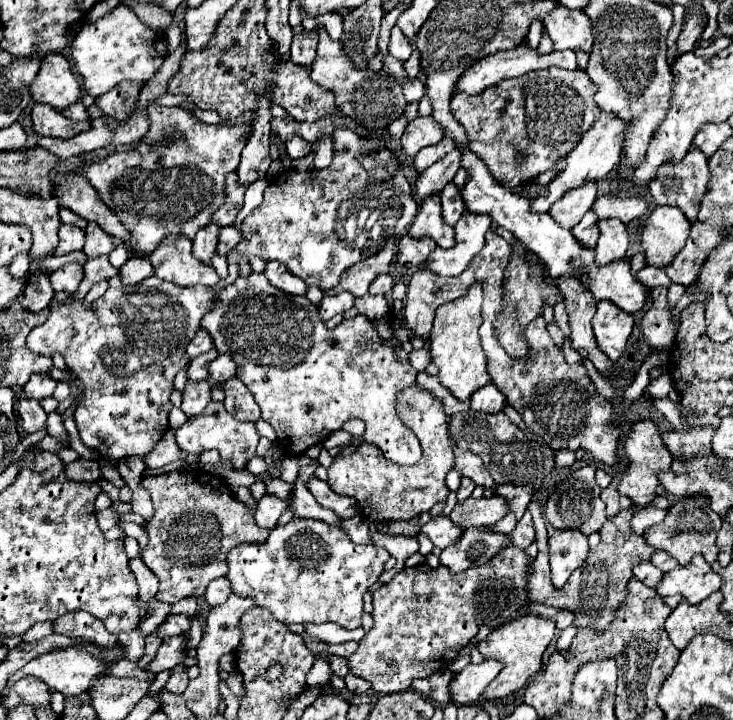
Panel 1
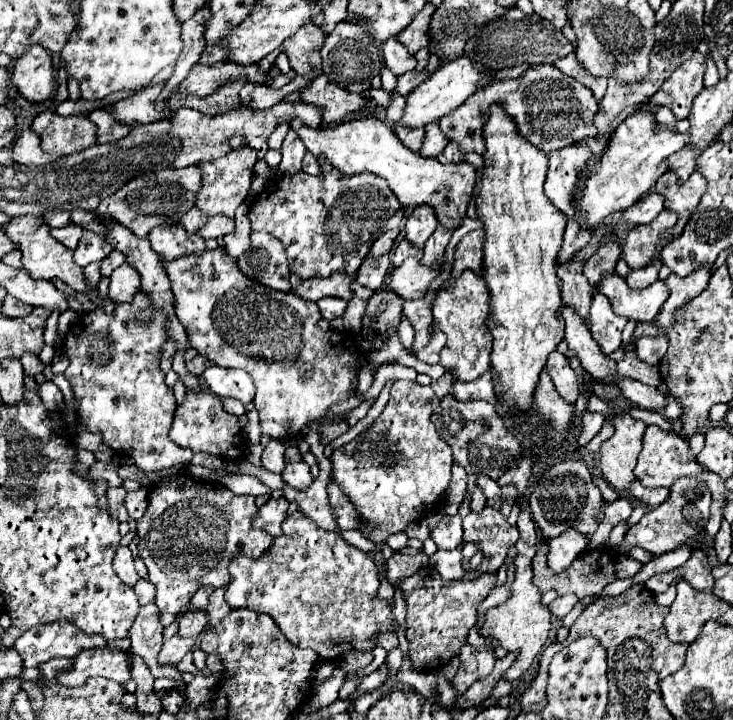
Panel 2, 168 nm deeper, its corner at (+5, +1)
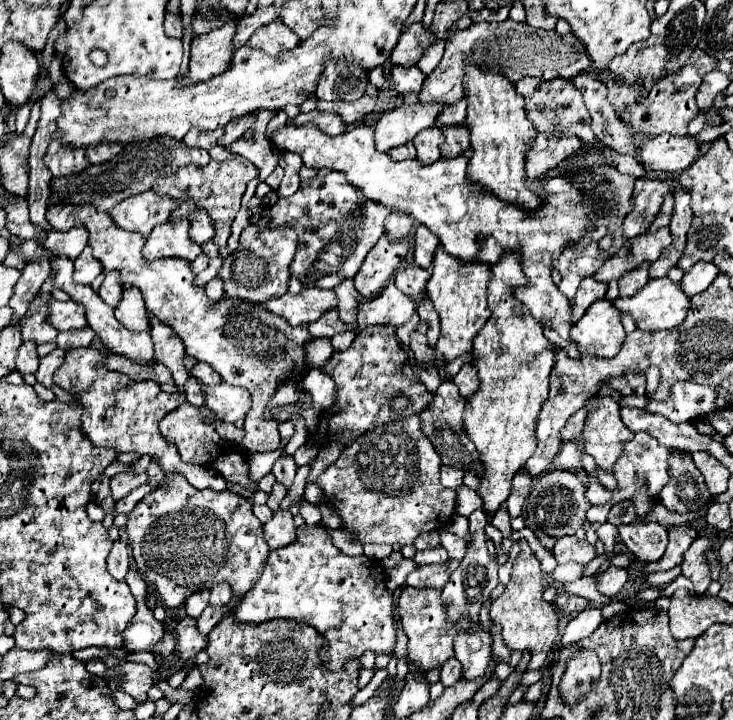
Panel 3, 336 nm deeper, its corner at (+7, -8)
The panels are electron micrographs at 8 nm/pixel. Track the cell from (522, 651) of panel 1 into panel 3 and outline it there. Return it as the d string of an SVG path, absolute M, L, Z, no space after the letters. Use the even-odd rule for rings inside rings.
M520 541L520 555L514 559L512 579L506 585L506 591L502 597L498 597L490 607L490 619L502 627L502 637L508 649L516 651L530 651L532 653L532 667L528 669L540 669L548 663L556 637L558 637L558 613L552 603L544 601L544 585L542 585L542 569L540 561L528 547L528 543Z

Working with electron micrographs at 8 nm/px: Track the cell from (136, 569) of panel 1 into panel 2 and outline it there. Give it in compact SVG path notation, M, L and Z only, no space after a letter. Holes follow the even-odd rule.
M120 546L116 550L116 556L114 556L114 572L128 586L134 586L140 580L138 572L136 572L136 568L132 564L132 552L130 552L128 546Z

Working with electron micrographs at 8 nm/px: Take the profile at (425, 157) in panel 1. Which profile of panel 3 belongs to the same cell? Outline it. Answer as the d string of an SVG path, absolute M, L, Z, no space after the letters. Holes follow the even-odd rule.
M428 127L424 131L420 131L414 139L412 139L416 151L418 151L418 157L416 161L420 161L422 165L426 163L434 163L436 159L440 159L440 145L444 143L444 137L440 133L438 127Z

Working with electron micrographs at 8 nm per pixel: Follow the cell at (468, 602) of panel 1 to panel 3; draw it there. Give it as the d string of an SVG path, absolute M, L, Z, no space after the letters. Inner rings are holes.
M404 587L398 599L398 615L402 621L404 633L408 635L410 661L418 661L428 671L434 667L442 667L452 657L452 635L458 635L458 631L456 627L452 627L452 623L448 623L448 617L444 615L440 589Z

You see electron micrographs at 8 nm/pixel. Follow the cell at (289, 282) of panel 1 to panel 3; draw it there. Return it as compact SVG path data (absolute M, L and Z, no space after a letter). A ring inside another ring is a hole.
M248 225L240 235L238 249L228 255L218 271L218 277L224 281L224 293L240 301L260 303L260 299L272 299L288 291L290 263L296 253L296 231L292 227L258 227Z

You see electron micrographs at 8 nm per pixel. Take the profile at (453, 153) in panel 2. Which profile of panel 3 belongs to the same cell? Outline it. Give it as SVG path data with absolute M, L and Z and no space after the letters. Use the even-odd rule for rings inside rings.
M462 125L462 127L456 127L452 129L450 127L440 127L442 135L444 135L444 143L442 143L442 157L444 159L452 159L452 157L458 157L462 151L466 151L470 147L470 139L468 139L468 127Z

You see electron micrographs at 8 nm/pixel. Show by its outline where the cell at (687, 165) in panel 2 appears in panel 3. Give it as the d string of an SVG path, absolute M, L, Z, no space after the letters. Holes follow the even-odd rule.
M636 179L634 193L632 193L632 211L624 217L622 223L622 237L632 239L644 231L648 231L650 223L656 217L656 211L662 205L662 197L666 193L672 193L672 187L668 181L662 179Z

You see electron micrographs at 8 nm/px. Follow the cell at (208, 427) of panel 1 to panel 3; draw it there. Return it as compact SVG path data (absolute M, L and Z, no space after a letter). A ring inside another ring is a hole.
M184 403L180 409L168 413L168 415L160 421L160 433L164 435L164 439L166 439L168 443L172 443L172 445L178 449L178 453L180 453L180 457L182 457L184 463L194 463L194 465L212 467L212 461L216 461L216 457L218 457L220 453L224 453L224 441L218 437L214 425L204 423L204 419L216 421L216 417L214 417L208 409L200 411L200 409L196 409L194 405Z

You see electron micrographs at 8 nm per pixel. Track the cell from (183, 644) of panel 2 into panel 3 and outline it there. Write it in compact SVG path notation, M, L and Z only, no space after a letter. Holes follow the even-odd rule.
M184 617L176 625L176 643L182 659L194 659L196 653L208 645L208 637L198 631L196 619Z

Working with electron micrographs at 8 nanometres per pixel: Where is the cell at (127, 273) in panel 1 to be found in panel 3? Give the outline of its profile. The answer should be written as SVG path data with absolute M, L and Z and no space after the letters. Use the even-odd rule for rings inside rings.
M124 291L120 305L116 307L116 319L130 331L150 331L150 315L144 307L144 299L138 291Z

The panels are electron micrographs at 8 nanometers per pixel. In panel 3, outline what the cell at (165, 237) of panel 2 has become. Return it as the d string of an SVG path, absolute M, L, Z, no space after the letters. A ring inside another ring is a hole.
M176 219L160 227L154 227L142 249L142 255L148 261L166 259L166 257L194 261L200 253L202 253L200 245L188 239L188 219Z

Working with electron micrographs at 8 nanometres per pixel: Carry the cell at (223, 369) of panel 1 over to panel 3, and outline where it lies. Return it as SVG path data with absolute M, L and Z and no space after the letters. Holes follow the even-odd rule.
M228 383L204 387L206 407L222 421L234 423L242 417L246 417L246 411L252 405L252 399L244 387L234 387Z

